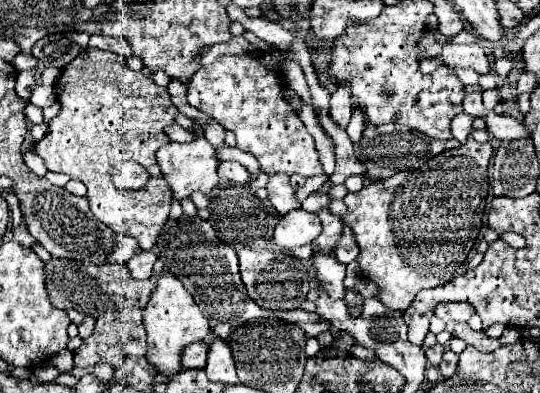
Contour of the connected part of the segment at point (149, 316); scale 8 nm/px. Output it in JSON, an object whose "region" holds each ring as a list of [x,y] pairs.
{"region":[[[163,270],[157,276],[157,288],[151,294],[151,300],[143,312],[143,324],[147,330],[147,360],[163,374],[171,376],[181,370],[181,350],[191,344],[205,340],[209,336],[209,322],[195,304],[193,296],[183,288],[183,284],[177,280],[177,276],[171,276],[171,272]]]}

